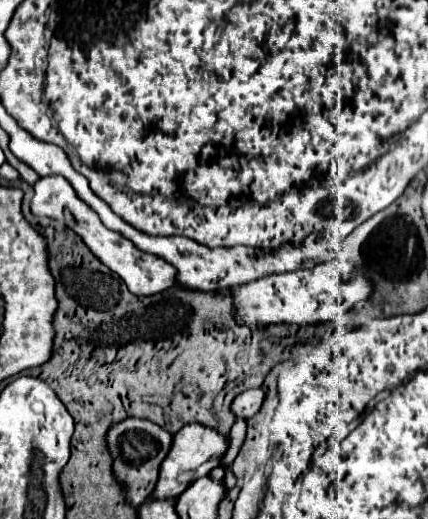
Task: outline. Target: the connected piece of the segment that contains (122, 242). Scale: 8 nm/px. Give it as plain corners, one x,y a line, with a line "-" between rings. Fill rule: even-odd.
51,175
51,177
41,177
35,185
35,195
31,199
31,213
37,217
51,217
63,225
67,225
71,231
75,231
85,245
89,245
89,249
93,249
91,253
101,259
109,269
113,269
125,283
127,289
135,295
153,295
159,291
165,291
169,287
175,285
175,267
171,263
167,263
165,259
151,255
151,253
143,253
139,251
127,237
123,237
117,231
107,229
101,219
97,217
97,213
77,197
75,189
71,187
71,183
61,177
61,175

